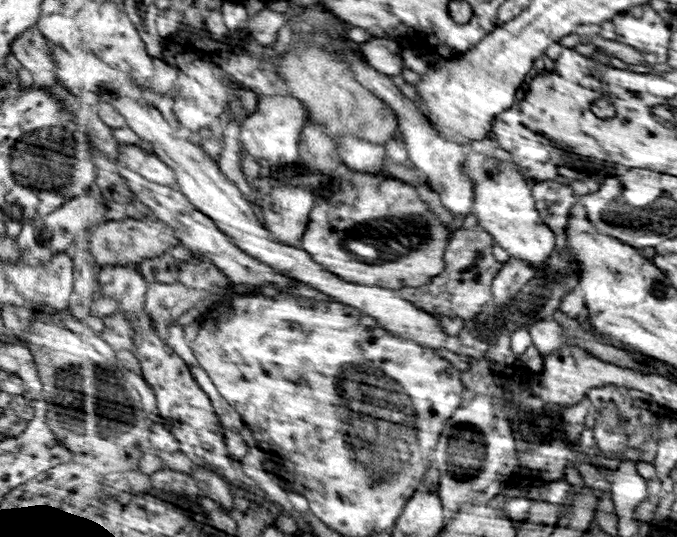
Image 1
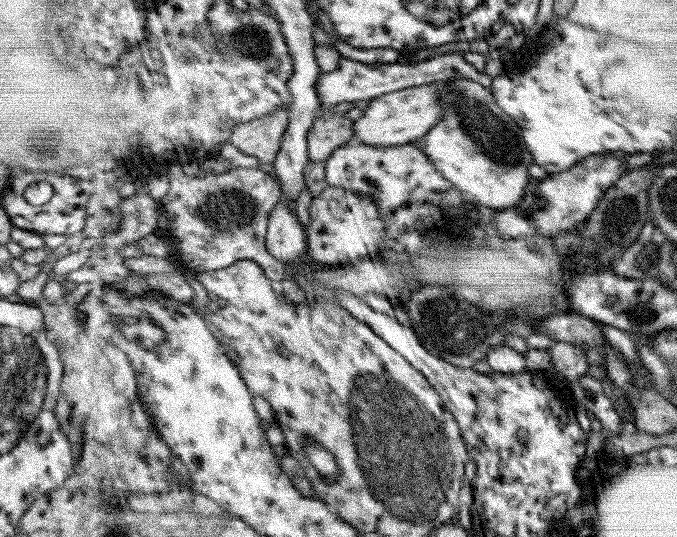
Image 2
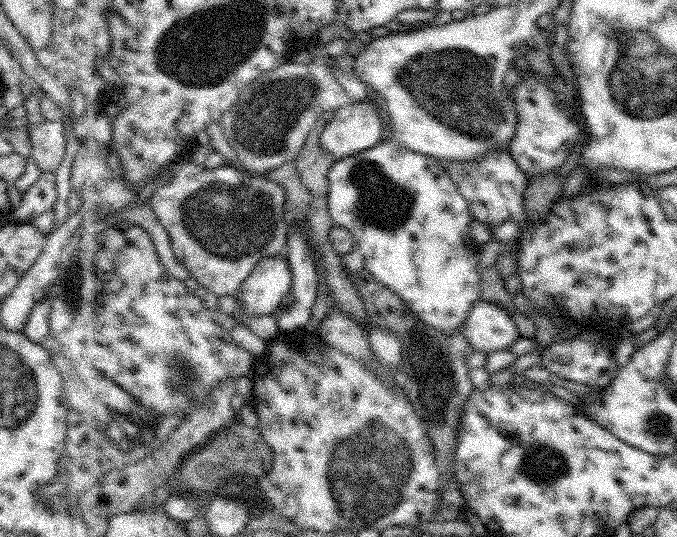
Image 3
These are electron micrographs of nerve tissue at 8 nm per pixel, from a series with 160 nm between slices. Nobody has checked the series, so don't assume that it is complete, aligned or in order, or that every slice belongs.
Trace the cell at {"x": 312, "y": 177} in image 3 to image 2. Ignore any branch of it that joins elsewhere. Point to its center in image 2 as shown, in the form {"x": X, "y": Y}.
{"x": 331, "y": 133}

